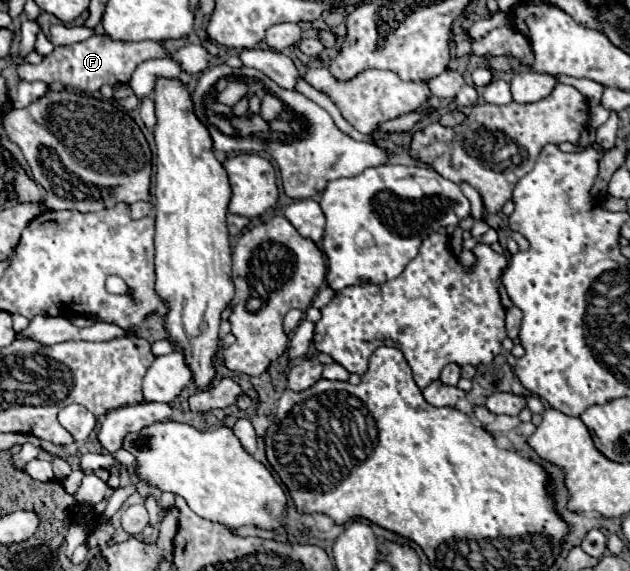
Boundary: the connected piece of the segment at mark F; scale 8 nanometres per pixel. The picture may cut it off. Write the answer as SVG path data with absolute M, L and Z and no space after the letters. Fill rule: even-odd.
M91 36L85 42L77 42L71 46L57 46L53 54L45 56L45 60L37 66L33 64L19 64L17 72L23 80L43 80L49 82L51 90L63 90L63 88L73 88L83 94L93 94L95 90L101 88L101 84L125 84L129 82L133 70L137 64L149 58L165 58L165 50L161 42L145 40L145 42L119 42L111 40L109 36Z

